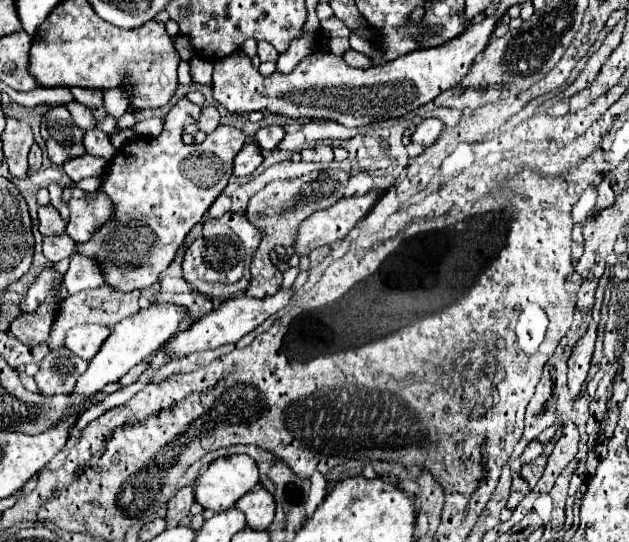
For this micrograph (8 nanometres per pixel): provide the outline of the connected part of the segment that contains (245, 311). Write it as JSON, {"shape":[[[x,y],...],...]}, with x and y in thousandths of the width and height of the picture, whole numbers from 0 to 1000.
{"shape":[[[459,530],[459,533],[444,533],[437,544],[418,548],[418,552],[405,552],[405,548],[393,548],[393,544],[364,552],[364,555],[351,559],[351,566],[345,566],[342,574],[335,574],[332,581],[316,589],[313,596],[307,596],[297,611],[285,614],[262,644],[272,648],[278,659],[294,659],[294,655],[310,651],[310,648],[342,644],[342,640],[361,637],[361,633],[377,633],[386,618],[393,618],[405,603],[412,603],[428,581],[440,577],[444,570],[450,570],[463,555],[466,544],[469,544],[469,537]]]}

